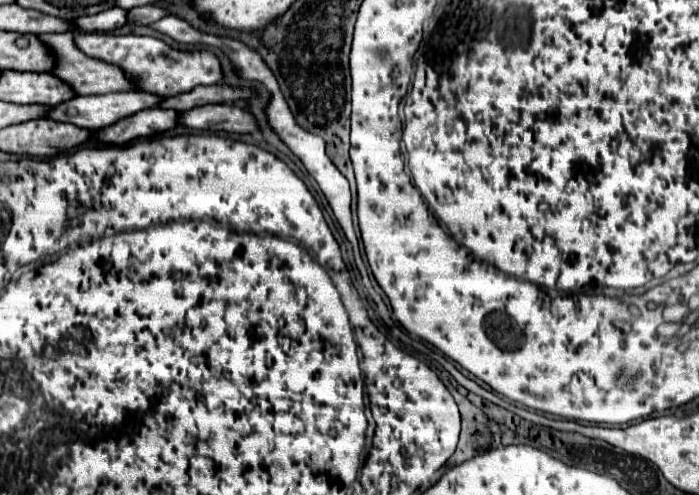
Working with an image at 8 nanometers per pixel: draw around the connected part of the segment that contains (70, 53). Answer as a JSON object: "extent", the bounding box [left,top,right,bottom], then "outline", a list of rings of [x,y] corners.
{"extent":[41,33,133,95],"outline":[[[49,33],[49,35],[41,35],[41,39],[45,39],[45,43],[49,43],[49,47],[53,47],[53,51],[57,51],[57,67],[53,69],[53,73],[57,75],[57,79],[61,79],[63,83],[69,83],[69,87],[75,91],[75,95],[93,95],[93,93],[115,93],[115,91],[131,91],[133,83],[123,75],[123,71],[115,65],[109,65],[105,61],[87,57],[85,53],[81,53],[75,43],[73,43],[73,35],[67,33]]]}

